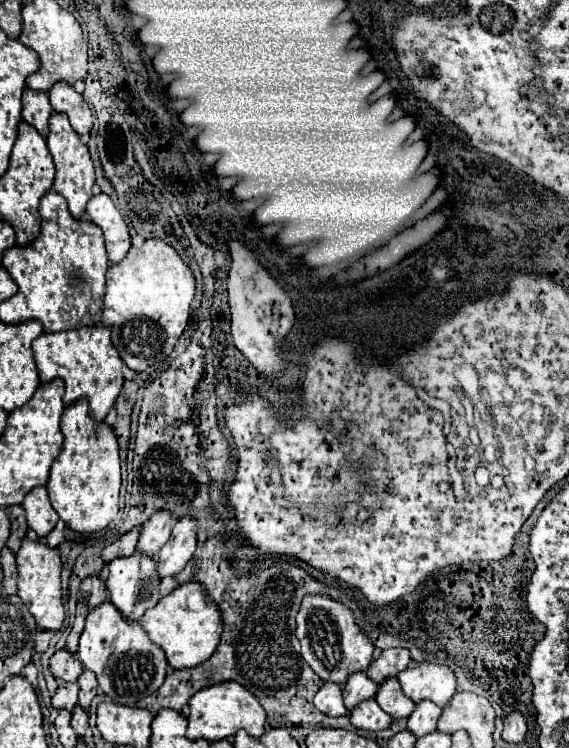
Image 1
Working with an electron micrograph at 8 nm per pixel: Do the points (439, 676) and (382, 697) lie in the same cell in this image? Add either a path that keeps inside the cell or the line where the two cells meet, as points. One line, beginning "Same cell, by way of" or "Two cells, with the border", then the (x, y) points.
Two cells, with the border (398, 678), (403, 694), (406, 695), (408, 699), (411, 699), (411, 702), (414, 702), (416, 704)

